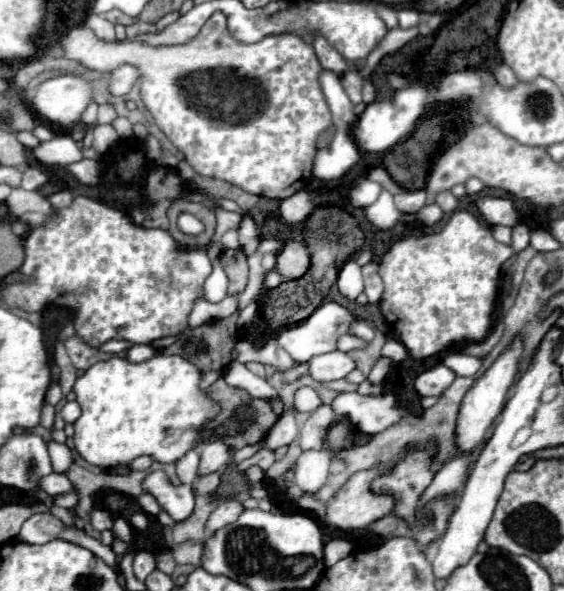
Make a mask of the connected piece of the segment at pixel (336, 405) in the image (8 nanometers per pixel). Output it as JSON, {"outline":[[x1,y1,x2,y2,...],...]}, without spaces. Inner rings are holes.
{"outline":[[340,393,332,405,336,417,350,421,362,433,380,433,386,427,398,423,408,411,398,405,394,395,364,397,360,393]]}

